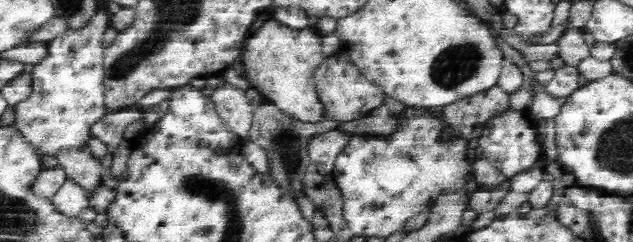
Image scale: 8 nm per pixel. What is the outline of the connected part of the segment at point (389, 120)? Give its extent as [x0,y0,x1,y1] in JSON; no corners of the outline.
[338,105,399,138]

